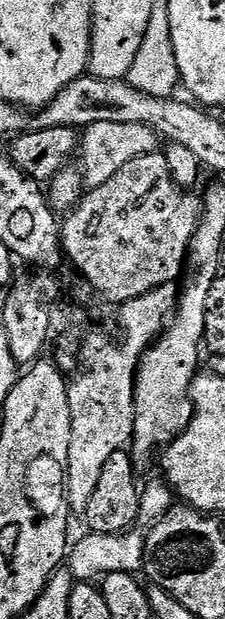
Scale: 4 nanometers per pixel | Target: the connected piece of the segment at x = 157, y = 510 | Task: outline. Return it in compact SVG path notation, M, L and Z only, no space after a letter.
M159 480L143 486L140 495L140 514L135 527L129 529L127 533L93 533L88 531L85 532L84 541L78 542L77 545L75 542L71 546L66 558L66 568L71 573L73 582L92 583L97 579L103 579L108 573L139 574L145 568L145 531L154 528L174 508L174 490L172 486L168 484L167 480Z

